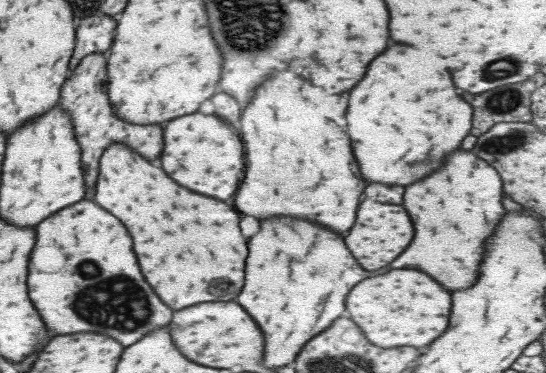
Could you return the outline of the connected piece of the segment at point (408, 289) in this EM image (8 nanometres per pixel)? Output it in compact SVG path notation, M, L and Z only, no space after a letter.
M391 269L383 275L359 281L347 293L345 309L369 343L377 347L423 347L445 331L451 297L441 285L437 285L437 281L425 277L425 273L413 269Z

